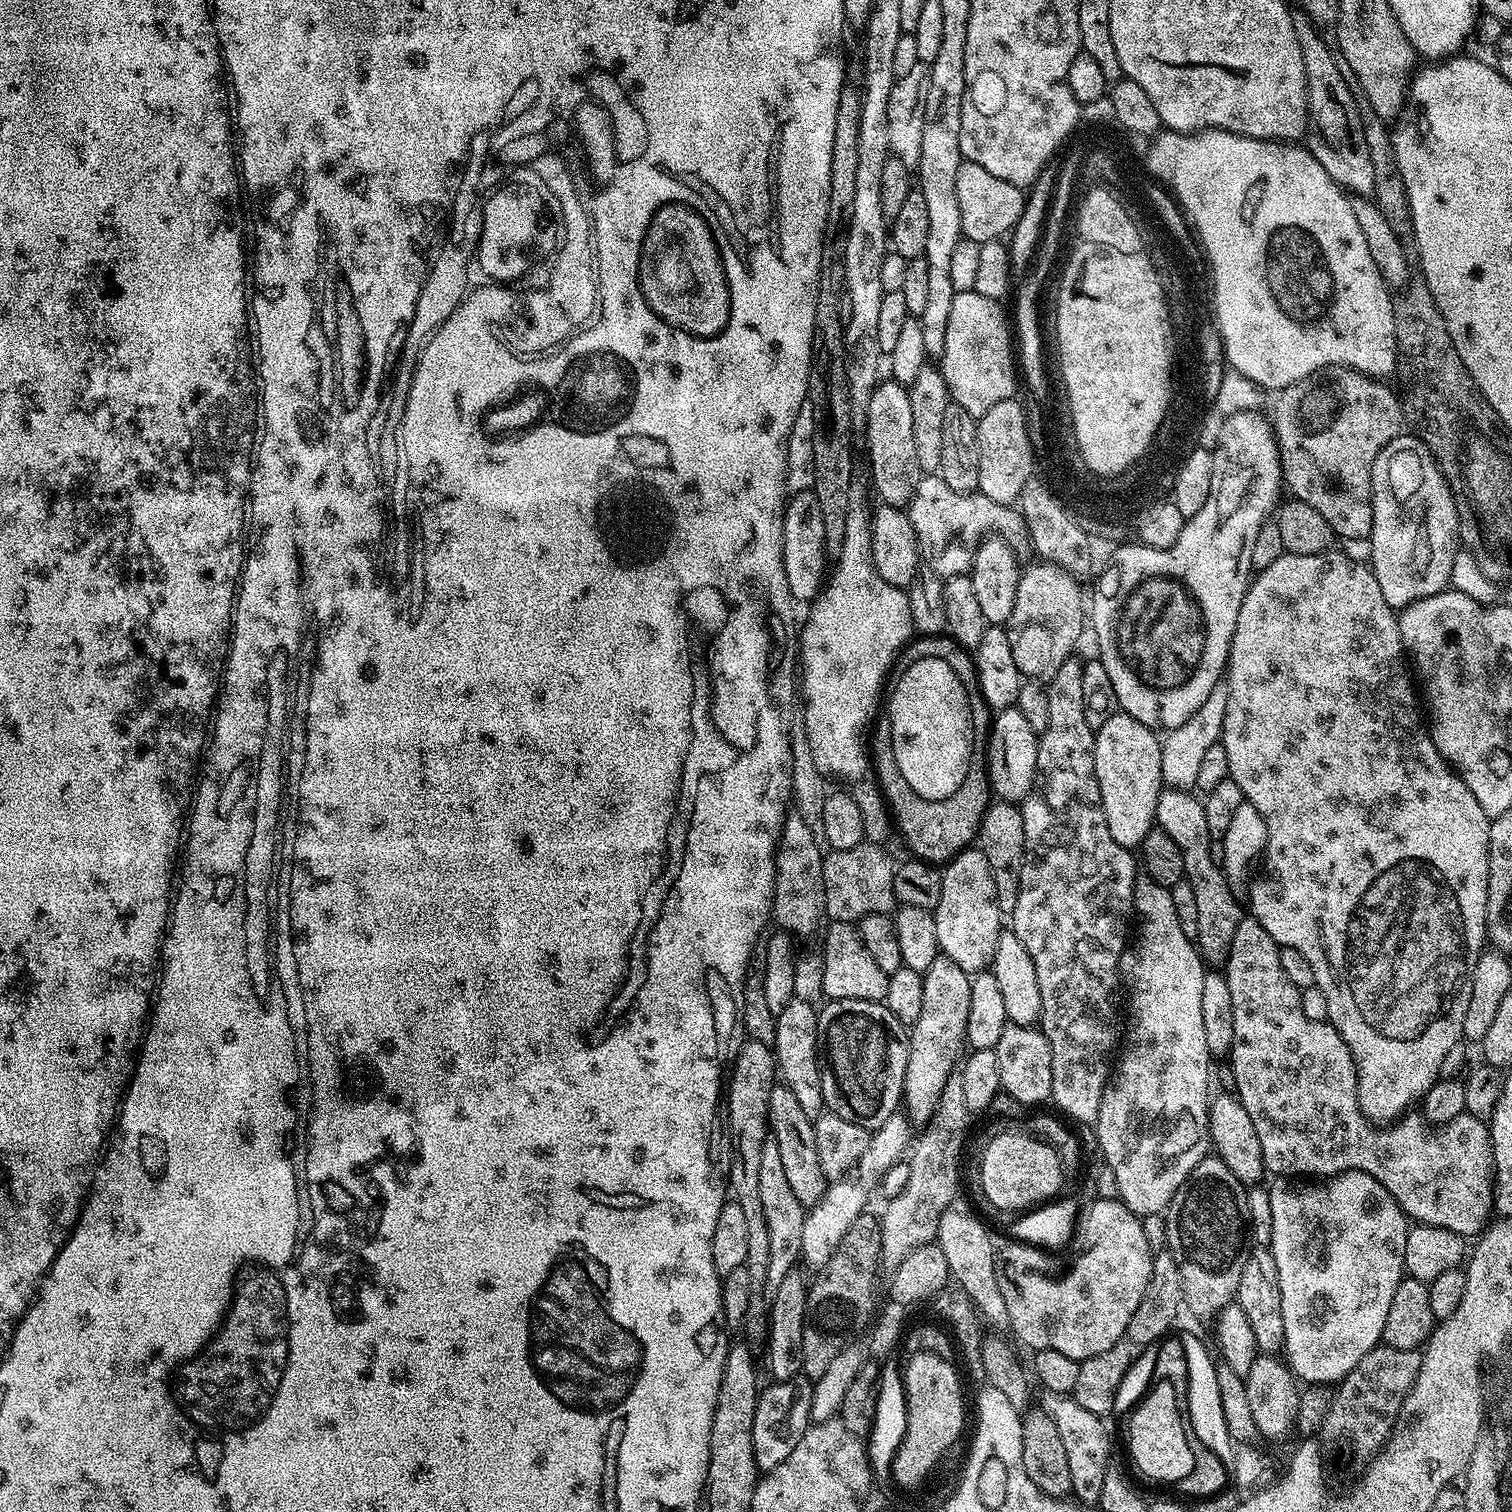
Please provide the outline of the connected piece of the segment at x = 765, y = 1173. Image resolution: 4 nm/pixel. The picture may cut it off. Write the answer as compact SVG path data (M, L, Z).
M770 1135L760 1151L762 1154L758 1190L762 1197L762 1214L766 1218L766 1234L770 1236L770 1254L766 1266L766 1278L762 1281L763 1287L768 1287L769 1293L778 1290L782 1280L794 1272L801 1263L802 1257L802 1226L806 1210L798 1198L794 1198L794 1190L790 1190L790 1182L782 1170L782 1157L778 1150L778 1142Z

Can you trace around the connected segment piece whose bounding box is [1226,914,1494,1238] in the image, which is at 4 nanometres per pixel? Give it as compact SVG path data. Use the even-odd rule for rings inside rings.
M1250 914L1245 915L1238 922L1238 930L1234 933L1234 942L1230 942L1230 954L1226 965L1226 975L1230 986L1230 1002L1234 1005L1234 1042L1230 1053L1230 1067L1234 1074L1235 1095L1239 1096L1242 1106L1246 1106L1246 1114L1254 1122L1254 1130L1258 1133L1258 1143L1262 1145L1262 1162L1265 1173L1276 1175L1276 1178L1335 1178L1344 1172L1365 1172L1382 1186L1398 1202L1398 1206L1408 1217L1409 1221L1416 1224L1429 1224L1430 1226L1442 1226L1446 1230L1454 1230L1465 1238L1479 1237L1480 1233L1488 1227L1488 1221L1492 1215L1492 1190L1494 1187L1494 1169L1492 1167L1492 1138L1490 1128L1485 1121L1467 1114L1456 1116L1445 1124L1429 1123L1427 1117L1416 1110L1409 1110L1399 1117L1395 1123L1388 1122L1381 1126L1379 1123L1368 1119L1368 1115L1360 1109L1358 1098L1358 1086L1356 1085L1356 1063L1346 1046L1346 1042L1338 1034L1338 1030L1327 1020L1314 1022L1302 1014L1302 1002L1300 1001L1301 989L1286 978L1282 971L1280 961L1279 944L1262 930L1262 922L1258 922Z

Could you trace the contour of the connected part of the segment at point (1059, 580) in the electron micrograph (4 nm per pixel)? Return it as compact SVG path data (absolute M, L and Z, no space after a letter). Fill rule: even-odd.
M1035 563L1021 571L1014 614L1010 614L1006 631L1021 677L1032 682L1047 682L1067 660L1073 659L1075 652L1072 651L1080 635L1086 632L1086 592L1080 589L1081 581L1062 566Z

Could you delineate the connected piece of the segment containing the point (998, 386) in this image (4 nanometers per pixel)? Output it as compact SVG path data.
M974 291L957 292L950 302L950 319L946 321L946 346L938 358L951 403L962 406L966 414L977 418L996 403L1006 402L1017 395L1018 364L1014 359L1014 343L1010 330L1004 329L999 302Z

